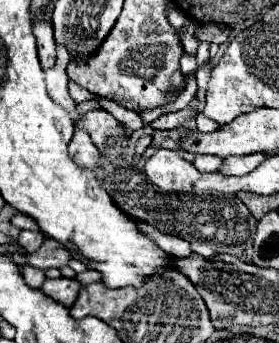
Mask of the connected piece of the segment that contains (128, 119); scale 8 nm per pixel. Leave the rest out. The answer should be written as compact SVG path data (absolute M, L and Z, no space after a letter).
M99 97L95 98L95 100L125 127L126 136L130 136L133 131L147 126L142 122L137 112L123 108L117 105L115 101L107 98Z

